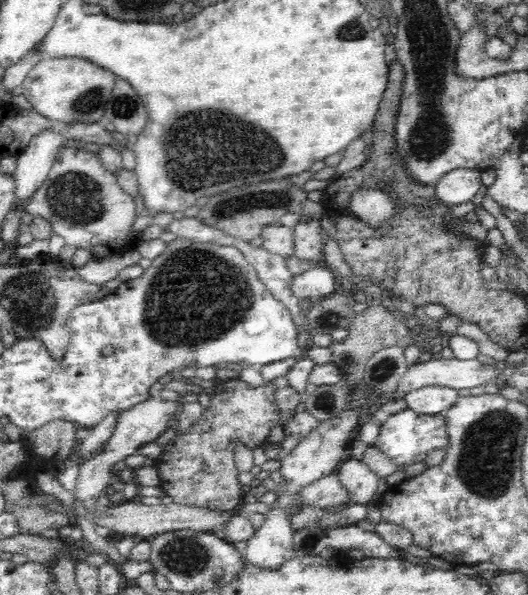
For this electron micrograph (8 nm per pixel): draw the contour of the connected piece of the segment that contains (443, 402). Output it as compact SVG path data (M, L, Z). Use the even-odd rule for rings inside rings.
M423 388L415 394L407 396L407 408L411 408L415 414L445 414L449 408L455 406L459 394L451 388Z

